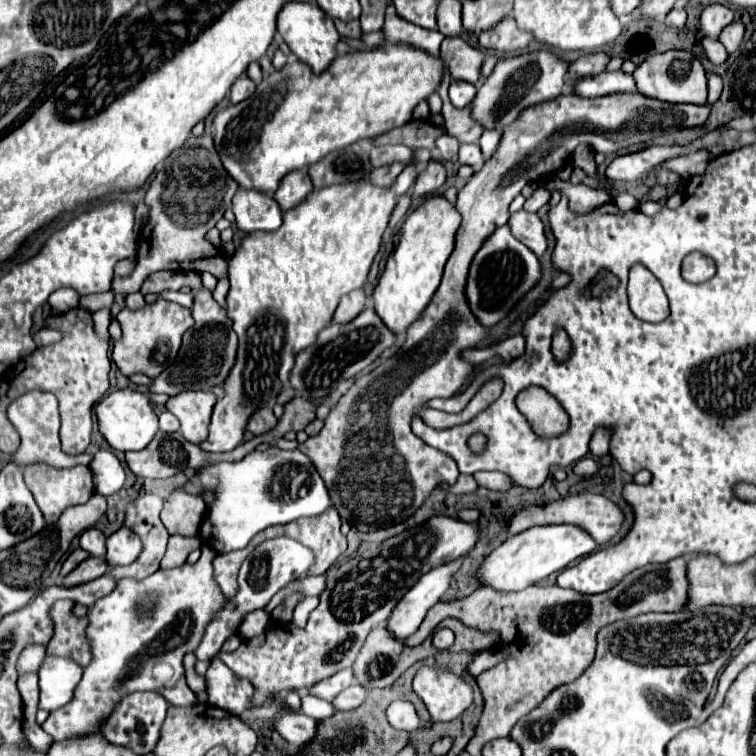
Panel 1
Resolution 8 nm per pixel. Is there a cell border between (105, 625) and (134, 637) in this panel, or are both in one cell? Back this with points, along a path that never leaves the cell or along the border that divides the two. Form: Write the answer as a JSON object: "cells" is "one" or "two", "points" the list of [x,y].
{"cells":"one","points":[[119,634]]}

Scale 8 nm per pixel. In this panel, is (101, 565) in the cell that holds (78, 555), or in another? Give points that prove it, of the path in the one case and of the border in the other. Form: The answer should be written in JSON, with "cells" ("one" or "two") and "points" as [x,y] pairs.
{"cells":"two","points":[[64,585],[64,579],[79,564],[81,564],[83,560],[86,560],[90,555]]}

